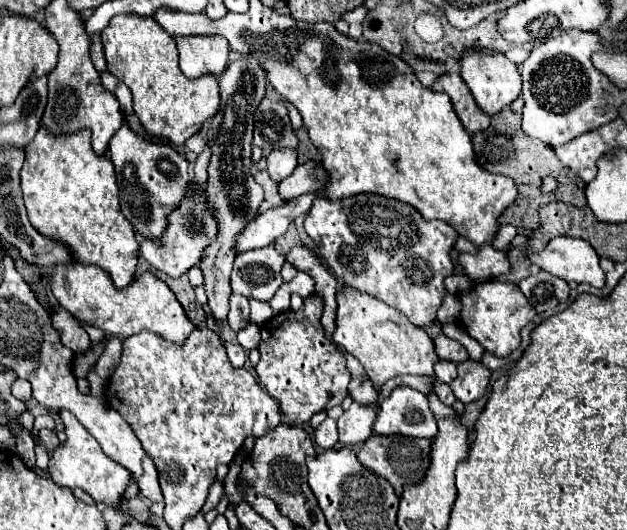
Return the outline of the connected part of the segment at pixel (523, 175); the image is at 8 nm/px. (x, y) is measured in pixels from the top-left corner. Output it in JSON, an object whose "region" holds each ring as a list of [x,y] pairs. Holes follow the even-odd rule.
{"region":[[[503,109],[501,113],[491,117],[491,125],[473,135],[473,147],[475,147],[475,155],[477,161],[483,169],[491,171],[491,173],[501,173],[507,175],[511,179],[515,179],[517,189],[519,189],[519,197],[517,201],[499,217],[499,225],[513,225],[513,227],[523,227],[523,229],[535,229],[539,225],[539,207],[551,201],[563,201],[563,203],[571,203],[571,205],[579,205],[585,207],[585,183],[579,181],[577,185],[577,175],[567,169],[565,165],[559,163],[559,159],[555,157],[555,151],[537,141],[531,139],[529,135],[523,133],[521,129],[521,113],[515,113],[511,109]],[[553,175],[553,179],[557,181],[557,189],[553,191],[553,195],[543,193],[541,191],[541,183],[543,177]]]}

